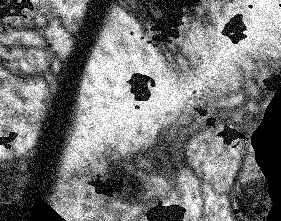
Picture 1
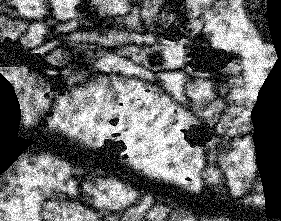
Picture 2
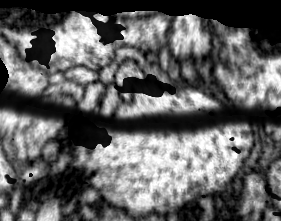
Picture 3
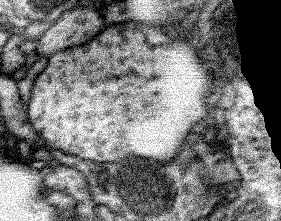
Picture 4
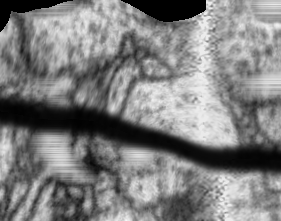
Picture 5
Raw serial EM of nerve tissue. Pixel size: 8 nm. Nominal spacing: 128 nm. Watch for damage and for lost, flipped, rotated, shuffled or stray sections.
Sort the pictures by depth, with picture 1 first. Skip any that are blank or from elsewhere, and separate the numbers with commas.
1, 3, 5, 2, 4

